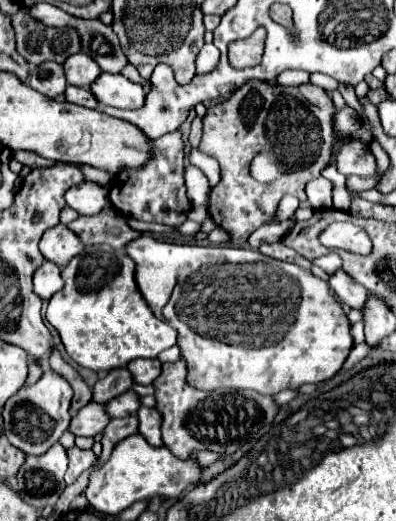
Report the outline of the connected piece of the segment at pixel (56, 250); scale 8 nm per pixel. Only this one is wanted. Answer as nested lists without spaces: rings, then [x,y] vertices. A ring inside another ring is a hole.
[[[56,225],[52,229],[48,229],[44,235],[42,235],[42,241],[40,241],[40,251],[42,255],[56,263],[58,267],[66,267],[70,263],[70,259],[80,253],[82,243],[80,239],[66,229],[66,225]]]

